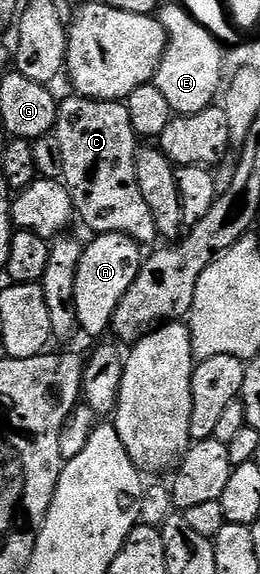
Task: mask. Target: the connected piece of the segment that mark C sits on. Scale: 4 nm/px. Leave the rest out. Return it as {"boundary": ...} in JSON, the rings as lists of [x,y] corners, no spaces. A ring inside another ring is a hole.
{"boundary":[[[70,94],[70,97],[68,97],[66,101],[63,99],[61,103],[59,103],[58,120],[54,123],[53,135],[57,136],[58,141],[60,142],[60,155],[64,158],[61,179],[64,181],[66,189],[70,191],[70,197],[74,203],[74,211],[77,219],[79,221],[82,219],[83,222],[91,228],[91,233],[94,234],[101,234],[103,232],[119,232],[125,236],[131,236],[133,240],[137,240],[139,245],[142,246],[147,246],[146,244],[152,243],[153,240],[157,241],[159,239],[159,235],[156,224],[153,221],[152,212],[149,210],[147,203],[144,202],[143,195],[140,194],[140,188],[136,182],[136,162],[140,144],[135,137],[134,127],[130,121],[130,115],[128,114],[125,103],[117,100],[89,100],[86,96]]]}

